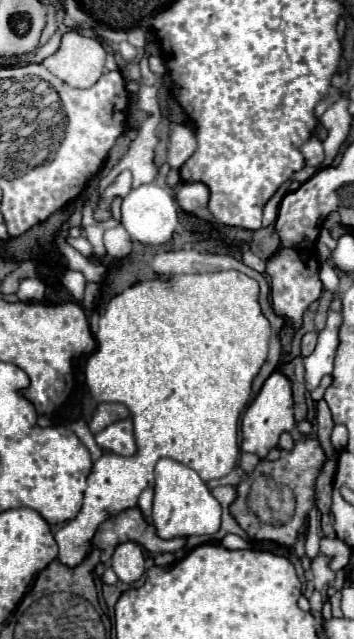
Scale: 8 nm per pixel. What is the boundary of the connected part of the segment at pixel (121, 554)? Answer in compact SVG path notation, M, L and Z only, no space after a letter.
M122 542L116 546L114 556L112 556L112 570L116 576L132 584L144 574L144 554L142 548L136 542Z

